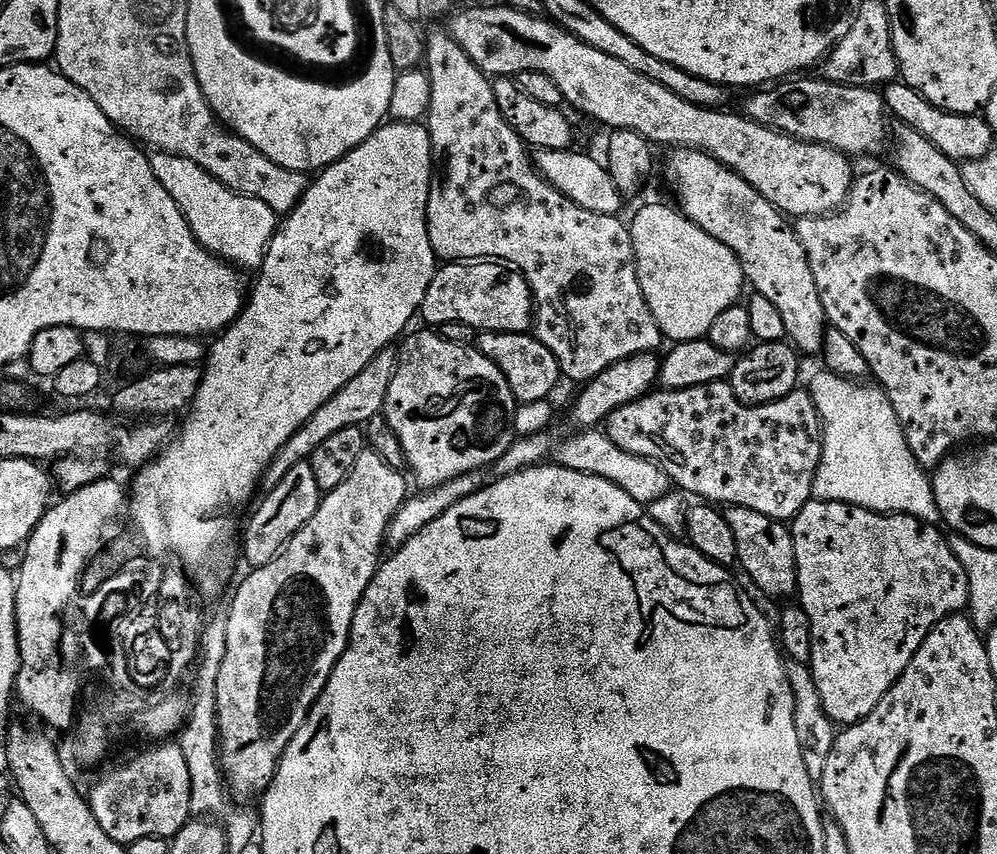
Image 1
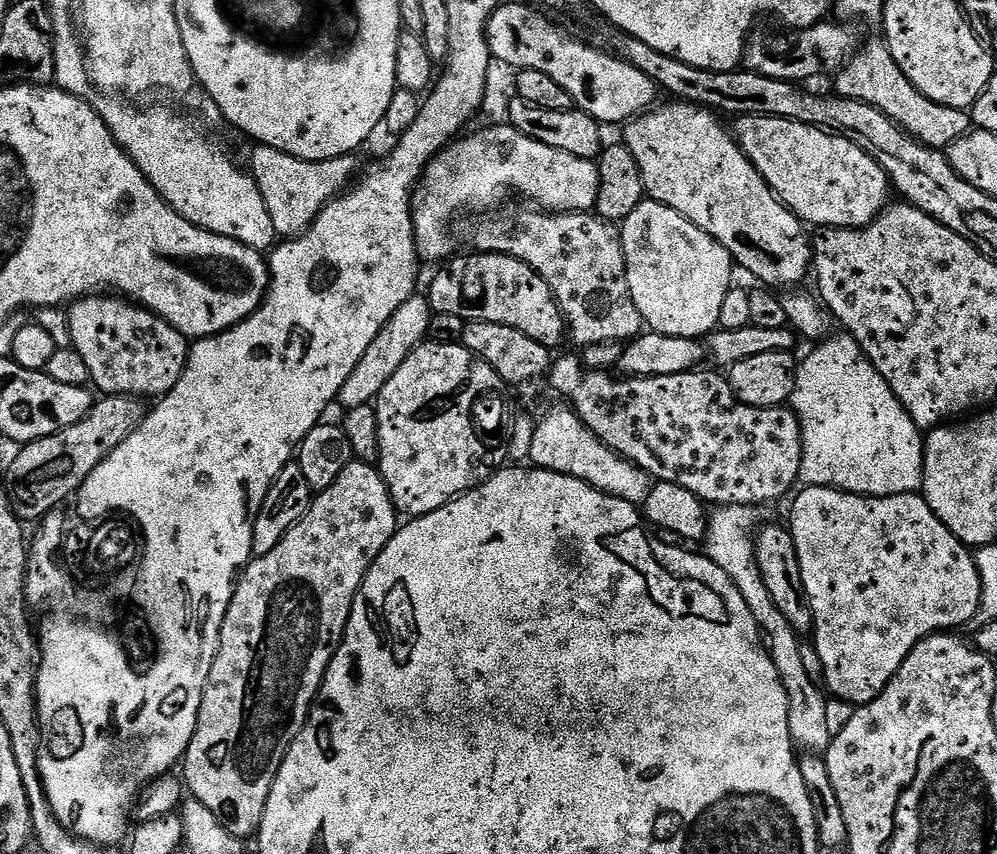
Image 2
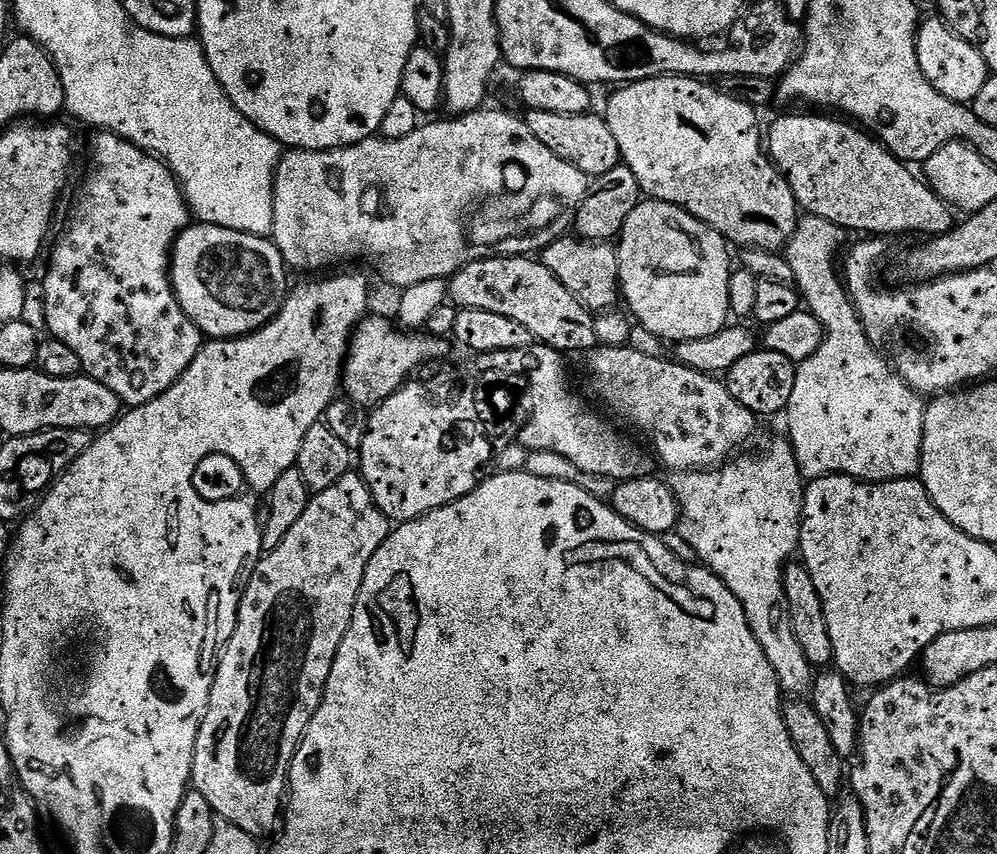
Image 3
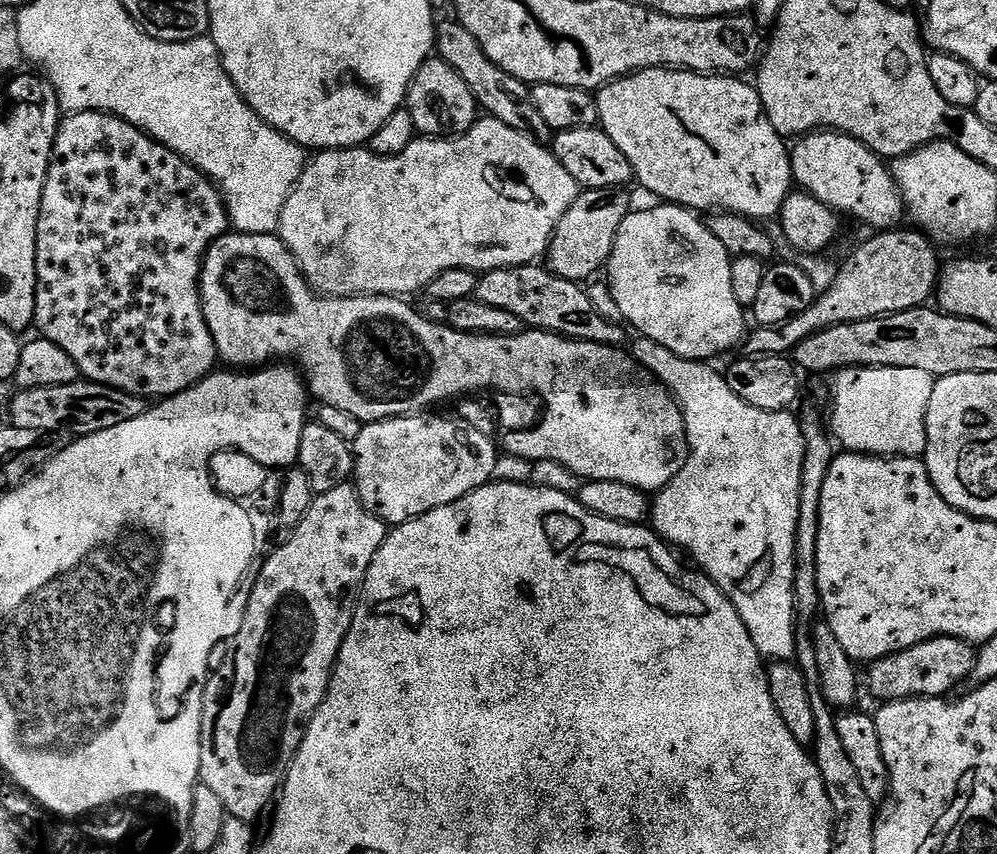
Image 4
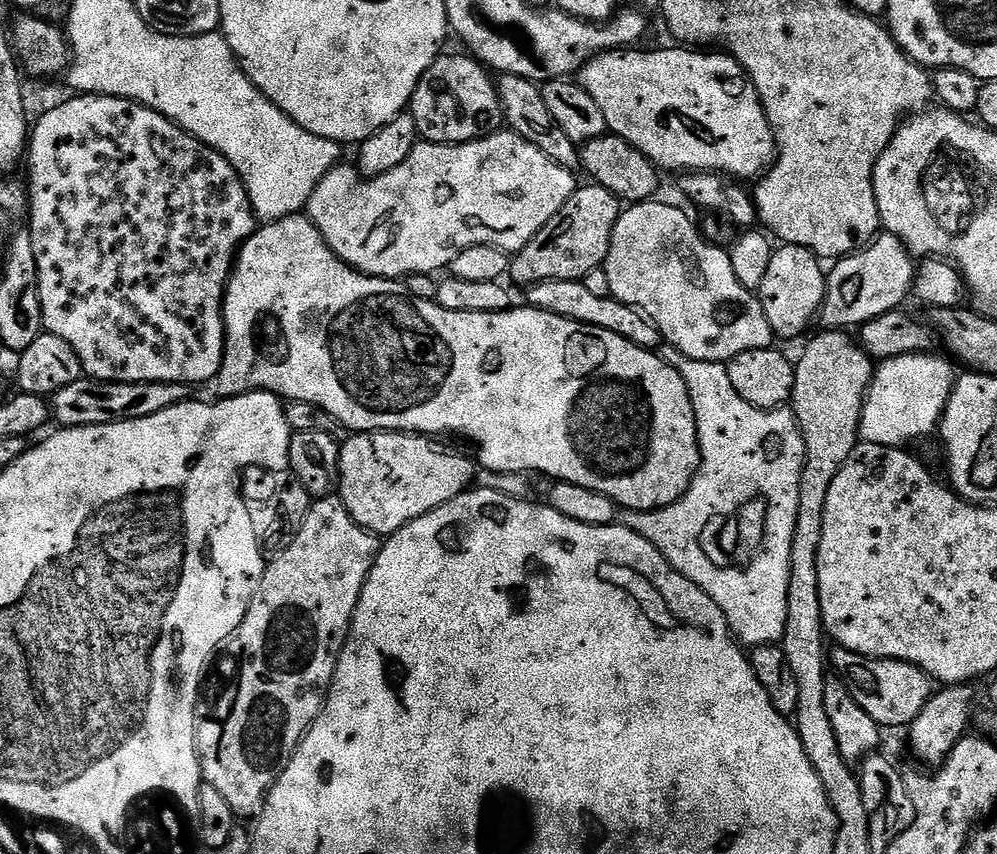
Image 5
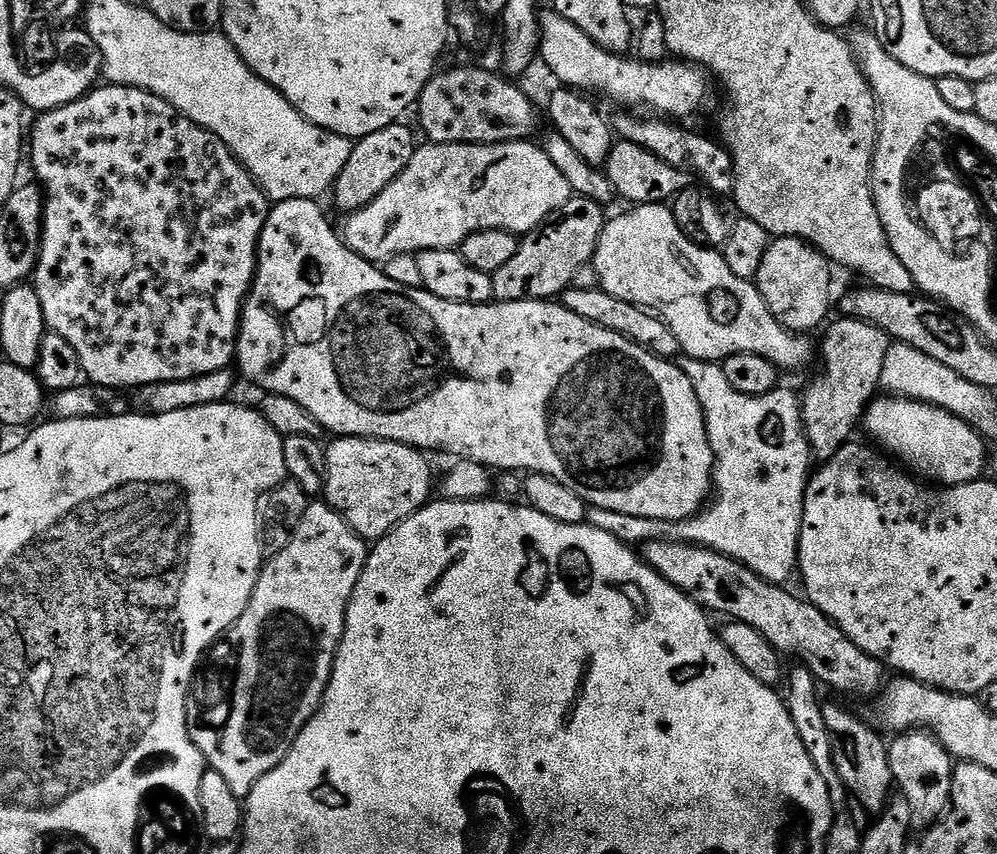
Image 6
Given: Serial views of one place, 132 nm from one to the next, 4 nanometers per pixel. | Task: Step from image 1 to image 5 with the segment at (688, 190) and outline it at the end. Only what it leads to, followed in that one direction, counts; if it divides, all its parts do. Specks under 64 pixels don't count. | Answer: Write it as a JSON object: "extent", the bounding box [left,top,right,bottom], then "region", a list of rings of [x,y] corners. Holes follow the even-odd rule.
{"extent":[578,46,776,182],"region":[[[672,46],[676,48],[660,48],[657,52],[636,52],[640,50],[617,50],[615,52],[603,52],[601,56],[595,56],[588,61],[578,73],[578,82],[594,98],[598,110],[602,110],[602,118],[606,118],[608,132],[614,136],[621,136],[630,146],[634,146],[647,160],[651,160],[657,169],[675,174],[686,172],[710,172],[722,176],[731,176],[740,182],[755,181],[764,175],[773,164],[776,163],[776,139],[772,133],[772,127],[768,121],[767,114],[760,101],[760,95],[752,79],[748,77],[744,67],[737,62],[733,56],[725,54],[720,50],[693,50],[688,46]]]}

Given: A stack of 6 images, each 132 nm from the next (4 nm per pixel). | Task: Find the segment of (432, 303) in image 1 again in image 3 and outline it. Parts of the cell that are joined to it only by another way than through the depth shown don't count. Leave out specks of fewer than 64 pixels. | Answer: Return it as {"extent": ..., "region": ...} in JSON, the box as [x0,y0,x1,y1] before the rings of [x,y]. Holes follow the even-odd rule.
{"extent":[448,256,597,354],"region":[[[490,256],[486,260],[470,262],[461,272],[451,276],[448,284],[448,294],[451,303],[457,309],[490,310],[490,314],[502,314],[506,318],[514,318],[526,330],[530,330],[533,341],[542,343],[561,354],[579,352],[585,354],[597,346],[594,334],[594,316],[582,302],[539,259],[528,256]]]}

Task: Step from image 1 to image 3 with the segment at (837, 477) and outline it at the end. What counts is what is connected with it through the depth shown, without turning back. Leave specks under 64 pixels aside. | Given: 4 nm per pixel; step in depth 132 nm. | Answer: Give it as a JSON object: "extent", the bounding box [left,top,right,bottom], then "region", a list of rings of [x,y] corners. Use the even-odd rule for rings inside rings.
{"extent":[786,214,926,484],"region":[[[804,214],[797,219],[794,234],[786,245],[786,259],[790,270],[794,270],[796,279],[794,286],[807,311],[818,318],[824,329],[824,341],[820,343],[818,350],[814,350],[810,358],[796,365],[794,390],[790,393],[790,402],[786,409],[786,439],[794,450],[800,474],[805,481],[833,474],[852,476],[855,480],[874,484],[881,484],[883,480],[907,480],[915,477],[920,470],[926,404],[920,393],[906,383],[895,367],[889,361],[887,364],[876,353],[879,352],[877,345],[868,341],[868,335],[860,327],[856,307],[848,297],[848,289],[844,287],[842,272],[838,267],[845,247],[844,236],[846,237],[845,229],[834,222]]]}

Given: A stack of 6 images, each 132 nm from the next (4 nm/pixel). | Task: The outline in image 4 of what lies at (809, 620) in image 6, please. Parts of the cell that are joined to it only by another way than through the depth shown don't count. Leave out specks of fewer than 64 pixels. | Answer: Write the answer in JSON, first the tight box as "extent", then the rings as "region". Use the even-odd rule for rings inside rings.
{"extent":[868,636,977,702],"region":[[[939,636],[933,640],[927,640],[926,642],[914,646],[913,648],[907,648],[905,652],[896,652],[893,656],[887,656],[882,660],[877,660],[871,665],[872,668],[868,672],[868,688],[877,696],[877,701],[880,702],[891,702],[893,700],[915,700],[917,698],[944,698],[949,694],[947,692],[952,692],[960,683],[965,679],[966,681],[971,677],[973,668],[976,667],[977,649],[969,644],[964,643],[962,640],[955,640],[949,636]]]}

